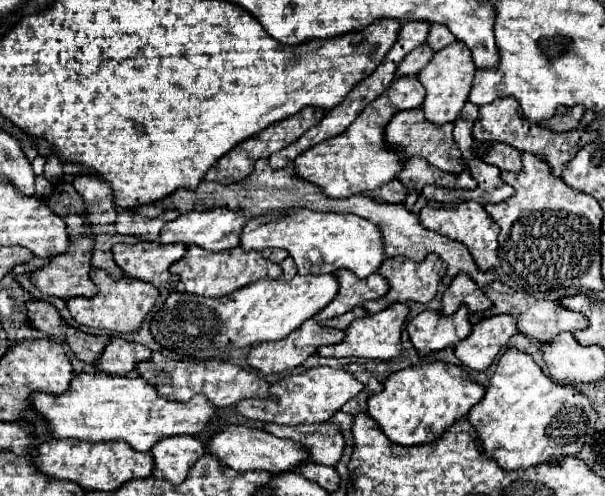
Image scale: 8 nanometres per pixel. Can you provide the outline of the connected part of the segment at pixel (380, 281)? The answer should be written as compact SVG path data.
M340 270L334 276L336 276L340 288L338 288L336 298L314 316L314 320L318 320L320 324L324 324L328 318L350 312L354 306L360 306L368 300L382 298L388 292L388 284L380 274L372 274L368 278L358 278L356 274L352 274L348 270Z

